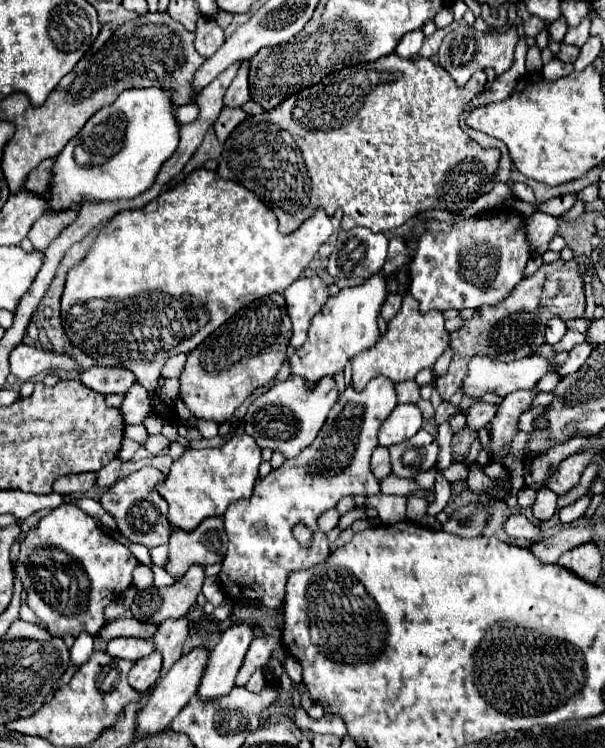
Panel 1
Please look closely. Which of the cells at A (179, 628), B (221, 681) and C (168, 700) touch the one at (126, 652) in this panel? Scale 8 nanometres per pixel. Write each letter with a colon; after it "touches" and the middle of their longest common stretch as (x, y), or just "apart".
A: touches (154, 643)
B: apart
C: apart

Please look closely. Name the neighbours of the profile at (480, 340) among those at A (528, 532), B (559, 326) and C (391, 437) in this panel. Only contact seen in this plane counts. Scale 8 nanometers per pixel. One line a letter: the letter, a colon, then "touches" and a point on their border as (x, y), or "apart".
A: apart
B: touches (546, 325)
C: apart

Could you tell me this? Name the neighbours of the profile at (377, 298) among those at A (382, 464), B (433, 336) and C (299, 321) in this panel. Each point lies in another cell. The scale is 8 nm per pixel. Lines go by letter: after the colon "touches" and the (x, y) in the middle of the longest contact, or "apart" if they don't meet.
A: apart
B: touches (366, 349)
C: touches (310, 322)

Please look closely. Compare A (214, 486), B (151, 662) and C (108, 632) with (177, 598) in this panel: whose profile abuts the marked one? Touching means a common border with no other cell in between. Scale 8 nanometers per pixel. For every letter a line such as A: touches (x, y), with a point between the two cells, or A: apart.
A: apart
B: apart
C: touches (142, 621)

